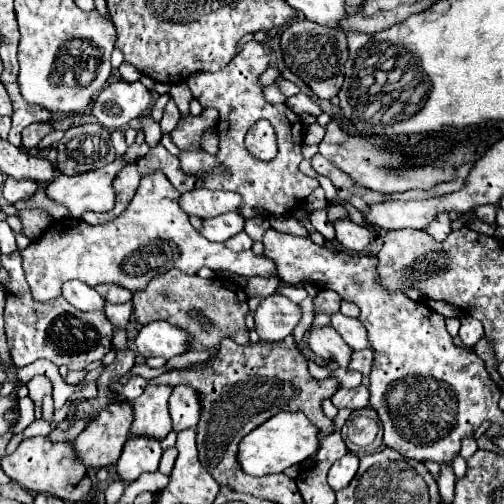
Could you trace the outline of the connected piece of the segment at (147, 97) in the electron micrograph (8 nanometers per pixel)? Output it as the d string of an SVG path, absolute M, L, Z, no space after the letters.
M116 81L100 91L92 99L90 113L98 119L98 123L110 131L126 127L132 119L140 117L148 111L152 103L150 91L140 83Z

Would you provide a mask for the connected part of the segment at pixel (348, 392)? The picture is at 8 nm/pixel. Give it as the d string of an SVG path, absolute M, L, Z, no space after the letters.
M362 383L354 389L346 389L340 387L336 391L336 395L332 397L332 403L340 409L340 407L350 407L350 409L362 409L368 405L368 387Z

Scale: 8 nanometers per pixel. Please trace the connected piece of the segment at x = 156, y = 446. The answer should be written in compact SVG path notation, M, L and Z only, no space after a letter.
M144 435L130 437L118 459L118 475L124 481L134 481L146 471L156 471L160 463L162 447L160 441L148 439Z

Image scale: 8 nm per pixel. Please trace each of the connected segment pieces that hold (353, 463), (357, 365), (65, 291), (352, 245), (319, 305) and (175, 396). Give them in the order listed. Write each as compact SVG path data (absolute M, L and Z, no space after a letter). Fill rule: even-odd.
M346 453L342 459L338 459L330 471L328 471L328 485L334 491L340 491L344 487L348 487L348 483L352 481L352 477L358 471L358 457L352 453Z
M370 349L352 351L348 369L352 369L352 371L360 371L364 377L368 377L370 371L372 371L372 359L374 359L374 353L372 353Z
M66 281L62 287L62 297L74 305L78 311L94 311L104 309L104 299L86 283L80 281Z
M350 219L346 221L336 221L336 239L344 249L350 251L362 251L368 243L368 231L362 225L352 223Z
M320 289L320 293L314 297L314 311L332 315L332 311L340 309L340 303L342 303L342 297L336 291Z
M176 385L170 397L170 417L174 421L174 431L198 425L200 393L190 385Z

